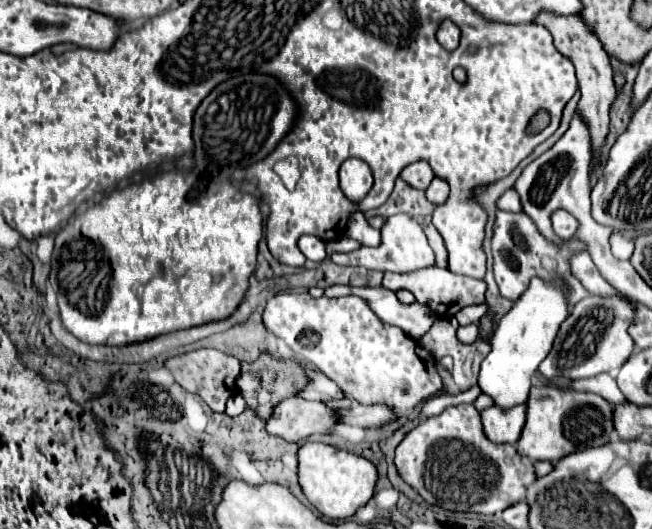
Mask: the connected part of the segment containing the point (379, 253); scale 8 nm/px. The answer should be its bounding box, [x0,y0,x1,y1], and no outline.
[331,215,435,273]

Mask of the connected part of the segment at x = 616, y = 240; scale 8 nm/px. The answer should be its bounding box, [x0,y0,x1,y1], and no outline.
[609,233,635,259]

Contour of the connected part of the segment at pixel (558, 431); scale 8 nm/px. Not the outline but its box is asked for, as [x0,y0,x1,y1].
[517,387,619,463]

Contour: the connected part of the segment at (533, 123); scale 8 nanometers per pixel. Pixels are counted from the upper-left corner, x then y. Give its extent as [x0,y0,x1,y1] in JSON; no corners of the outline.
[527,111,549,135]

